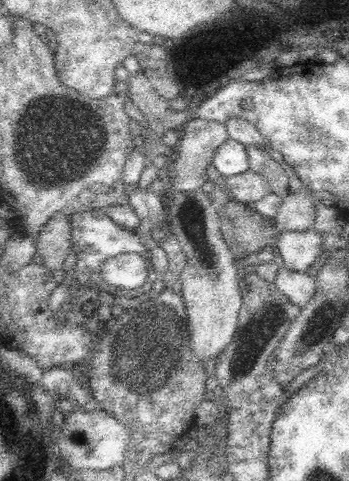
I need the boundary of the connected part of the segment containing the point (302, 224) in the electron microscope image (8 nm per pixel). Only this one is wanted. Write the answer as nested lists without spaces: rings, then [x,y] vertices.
[[[289,193],[283,198],[277,215],[274,217],[275,227],[280,233],[285,231],[305,231],[313,228],[315,223],[315,199],[307,193]]]

